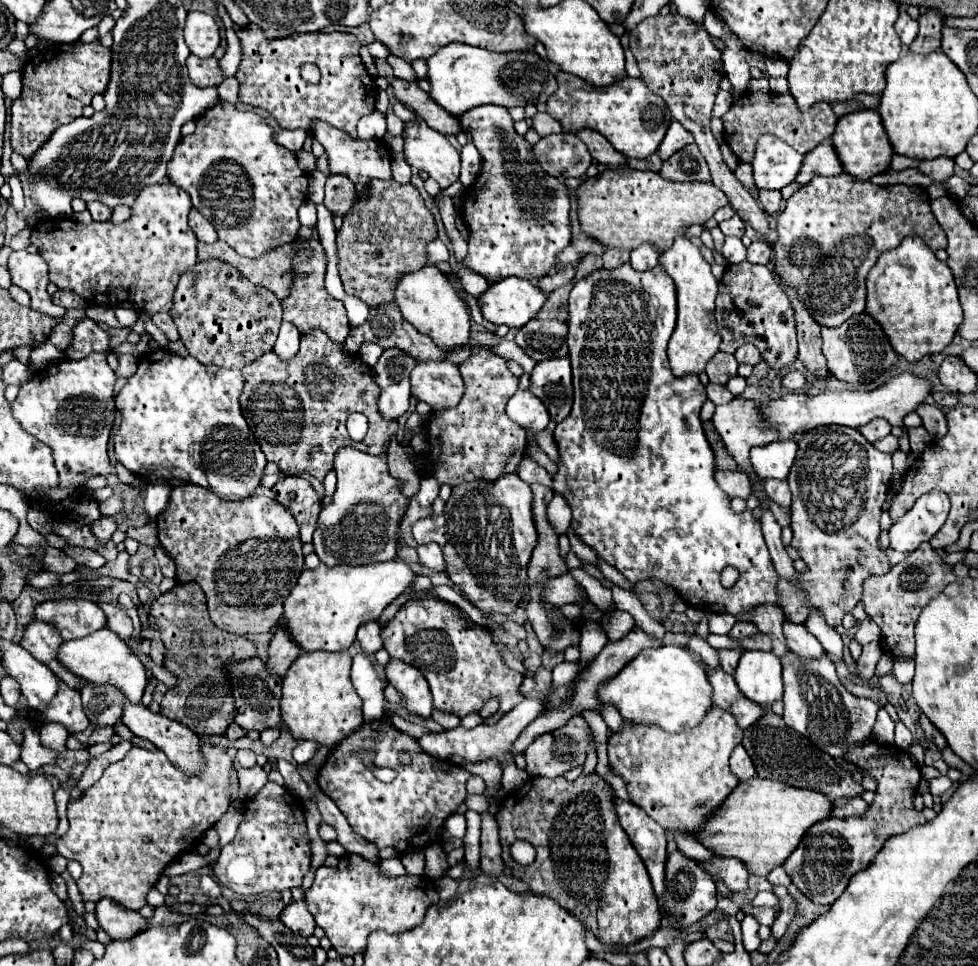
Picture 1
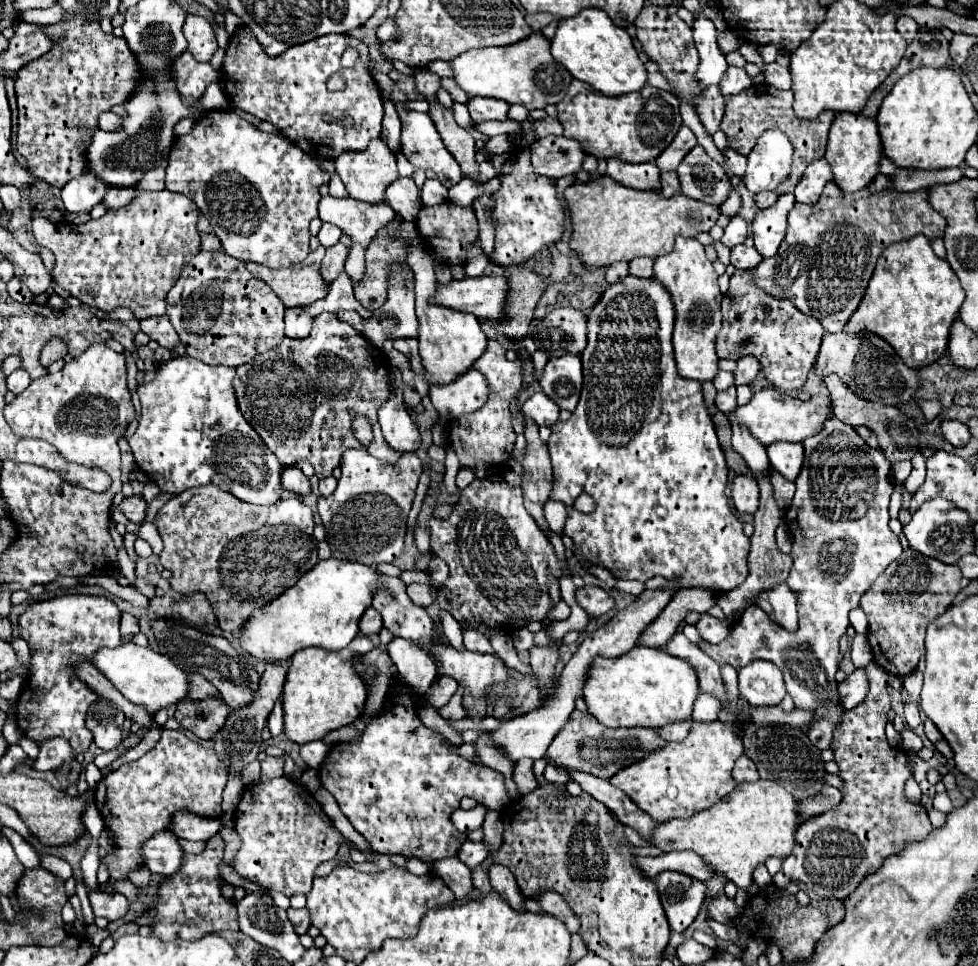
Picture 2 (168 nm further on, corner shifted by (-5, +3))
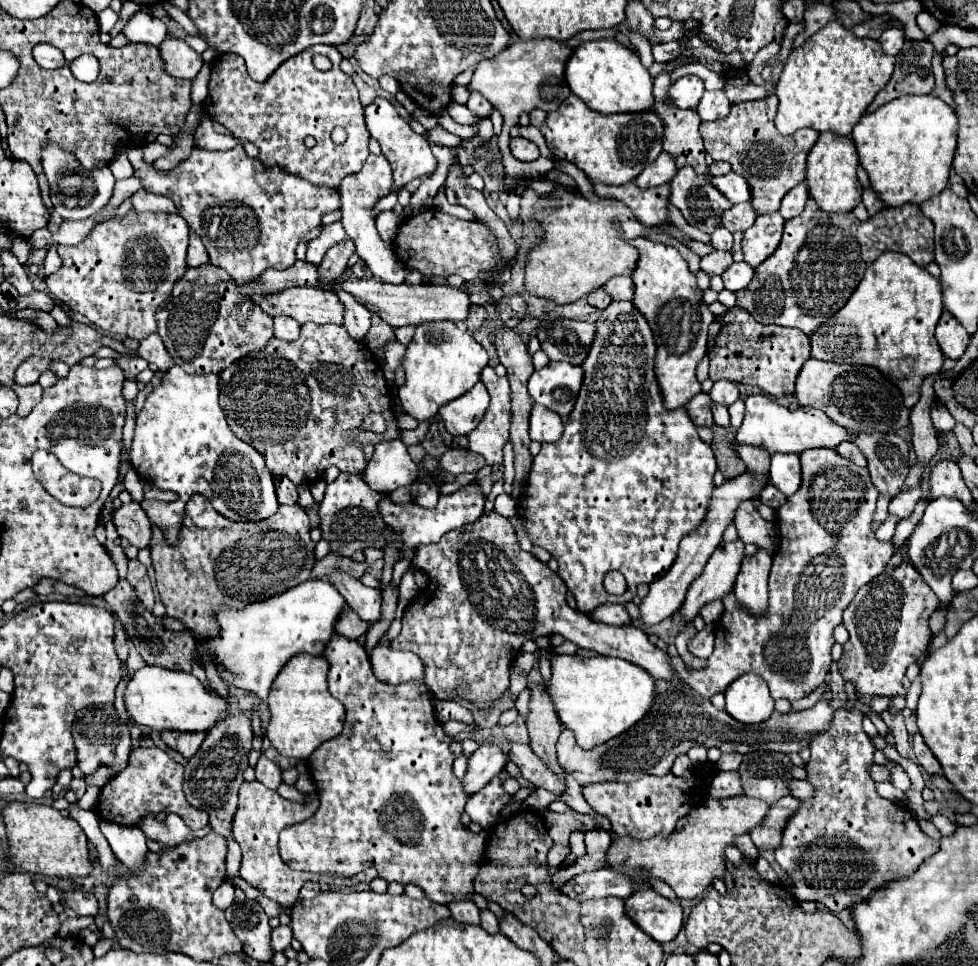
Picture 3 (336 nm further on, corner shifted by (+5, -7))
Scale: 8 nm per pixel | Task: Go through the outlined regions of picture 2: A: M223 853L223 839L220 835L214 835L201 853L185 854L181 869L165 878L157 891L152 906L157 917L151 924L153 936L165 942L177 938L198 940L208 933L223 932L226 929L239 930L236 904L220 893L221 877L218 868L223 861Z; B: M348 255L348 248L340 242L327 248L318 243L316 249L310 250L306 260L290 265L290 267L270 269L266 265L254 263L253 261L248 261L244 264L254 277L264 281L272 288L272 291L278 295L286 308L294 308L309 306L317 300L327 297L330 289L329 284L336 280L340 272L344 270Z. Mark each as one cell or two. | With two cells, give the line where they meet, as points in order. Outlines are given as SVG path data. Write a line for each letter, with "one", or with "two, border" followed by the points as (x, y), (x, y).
A: one
B: two, border (325, 248), (320, 261), (319, 272), (323, 280), (328, 284)

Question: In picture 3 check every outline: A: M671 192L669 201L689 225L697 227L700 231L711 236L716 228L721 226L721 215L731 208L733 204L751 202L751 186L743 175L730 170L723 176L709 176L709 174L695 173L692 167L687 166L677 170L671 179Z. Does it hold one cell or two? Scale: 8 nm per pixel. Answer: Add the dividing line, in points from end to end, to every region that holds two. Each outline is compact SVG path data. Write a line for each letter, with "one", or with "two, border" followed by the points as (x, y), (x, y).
A: two, border (709, 176), (709, 182), (733, 203)

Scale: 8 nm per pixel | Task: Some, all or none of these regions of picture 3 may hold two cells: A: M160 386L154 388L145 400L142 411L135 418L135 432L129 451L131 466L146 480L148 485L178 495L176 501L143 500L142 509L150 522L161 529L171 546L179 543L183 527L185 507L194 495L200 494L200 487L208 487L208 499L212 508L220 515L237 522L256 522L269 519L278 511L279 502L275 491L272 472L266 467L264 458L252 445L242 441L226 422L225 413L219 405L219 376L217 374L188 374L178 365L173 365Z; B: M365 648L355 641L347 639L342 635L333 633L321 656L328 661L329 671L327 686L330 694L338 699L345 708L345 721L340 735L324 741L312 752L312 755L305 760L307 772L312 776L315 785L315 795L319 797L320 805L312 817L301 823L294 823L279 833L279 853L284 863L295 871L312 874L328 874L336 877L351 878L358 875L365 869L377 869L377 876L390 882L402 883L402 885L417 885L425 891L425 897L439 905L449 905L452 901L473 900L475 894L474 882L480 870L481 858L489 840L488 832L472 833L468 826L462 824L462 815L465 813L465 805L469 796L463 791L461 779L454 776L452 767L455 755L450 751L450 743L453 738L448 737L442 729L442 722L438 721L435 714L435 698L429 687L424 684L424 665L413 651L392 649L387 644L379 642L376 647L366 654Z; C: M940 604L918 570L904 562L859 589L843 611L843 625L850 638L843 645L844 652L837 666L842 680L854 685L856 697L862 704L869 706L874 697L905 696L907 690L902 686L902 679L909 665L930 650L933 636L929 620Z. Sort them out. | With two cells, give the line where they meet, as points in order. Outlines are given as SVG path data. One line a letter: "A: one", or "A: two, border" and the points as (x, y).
A: one
B: two, border (369, 655), (371, 670), (381, 682), (422, 682)
C: one

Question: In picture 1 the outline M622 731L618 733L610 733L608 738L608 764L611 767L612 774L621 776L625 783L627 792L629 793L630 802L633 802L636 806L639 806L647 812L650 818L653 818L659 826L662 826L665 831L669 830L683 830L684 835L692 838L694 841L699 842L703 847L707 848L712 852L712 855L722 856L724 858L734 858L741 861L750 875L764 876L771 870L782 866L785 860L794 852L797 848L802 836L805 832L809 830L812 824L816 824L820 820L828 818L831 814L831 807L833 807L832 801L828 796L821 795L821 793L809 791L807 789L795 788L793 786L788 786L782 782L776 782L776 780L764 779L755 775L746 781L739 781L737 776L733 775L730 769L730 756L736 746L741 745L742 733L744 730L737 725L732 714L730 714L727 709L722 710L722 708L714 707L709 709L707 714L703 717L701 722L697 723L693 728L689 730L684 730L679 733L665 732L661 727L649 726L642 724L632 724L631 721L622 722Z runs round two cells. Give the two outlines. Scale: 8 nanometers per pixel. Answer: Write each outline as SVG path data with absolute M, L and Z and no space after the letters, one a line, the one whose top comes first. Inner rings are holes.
M712 706L701 722L679 733L624 720L622 727L608 738L612 774L621 776L630 802L643 808L667 832L700 828L740 782L731 772L730 756L741 745L744 730L727 709Z
M755 775L754 778L740 781L737 787L729 793L723 804L709 816L700 828L694 831L684 829L683 833L710 850L712 855L741 861L750 875L767 877L771 870L785 863L785 860L794 852L802 836L812 824L830 816L831 807L833 807L832 801L821 793L795 788L782 782L776 782L776 780L764 779Z

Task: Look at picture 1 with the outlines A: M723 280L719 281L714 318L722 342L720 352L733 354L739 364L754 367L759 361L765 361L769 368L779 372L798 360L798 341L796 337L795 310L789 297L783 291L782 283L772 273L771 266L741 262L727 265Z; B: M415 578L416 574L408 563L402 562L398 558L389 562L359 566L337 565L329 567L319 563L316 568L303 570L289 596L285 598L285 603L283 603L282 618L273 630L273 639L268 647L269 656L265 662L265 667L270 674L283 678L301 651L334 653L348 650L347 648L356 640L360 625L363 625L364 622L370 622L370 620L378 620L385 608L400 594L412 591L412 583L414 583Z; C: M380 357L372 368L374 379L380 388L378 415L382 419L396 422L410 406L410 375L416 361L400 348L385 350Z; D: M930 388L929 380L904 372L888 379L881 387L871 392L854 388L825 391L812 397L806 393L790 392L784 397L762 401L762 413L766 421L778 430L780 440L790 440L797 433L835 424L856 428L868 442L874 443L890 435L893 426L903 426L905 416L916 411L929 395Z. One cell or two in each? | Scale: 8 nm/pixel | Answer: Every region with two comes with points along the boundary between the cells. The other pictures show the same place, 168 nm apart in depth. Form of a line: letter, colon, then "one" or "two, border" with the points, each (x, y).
A: two, border (734, 355), (734, 352), (742, 344), (751, 343), (757, 349), (762, 360)
B: two, border (278, 625), (286, 629), (286, 634), (301, 650)
C: one
D: two, border (891, 427), (883, 418), (877, 417), (857, 428)

